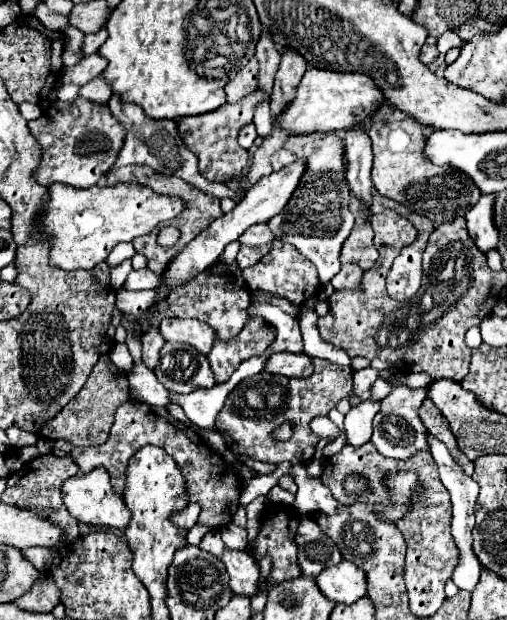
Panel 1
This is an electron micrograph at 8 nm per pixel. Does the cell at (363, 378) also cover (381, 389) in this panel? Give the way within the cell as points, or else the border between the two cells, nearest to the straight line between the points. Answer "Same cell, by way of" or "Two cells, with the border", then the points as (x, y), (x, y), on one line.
Two cells, with the border (369, 400), (371, 386), (373, 385), (373, 382), (375, 382), (375, 380), (377, 380), (378, 378)

